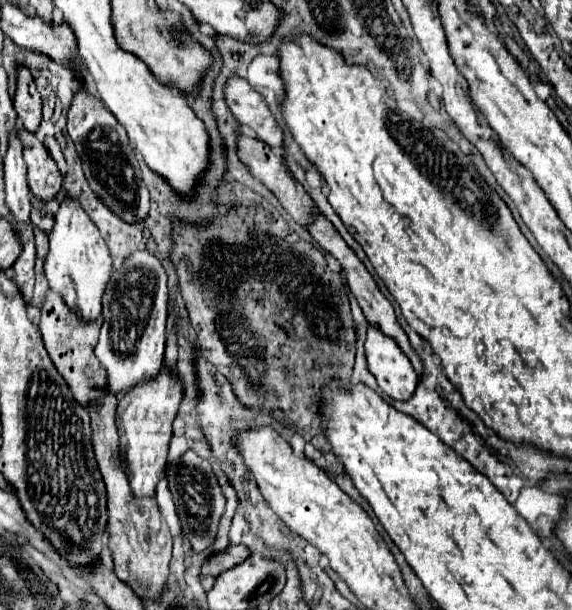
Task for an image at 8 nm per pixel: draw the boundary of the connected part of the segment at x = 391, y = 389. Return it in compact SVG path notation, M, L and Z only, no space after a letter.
M369 325L365 353L369 371L375 375L377 385L395 401L405 401L417 387L417 375L409 357L397 347L397 343L385 337L377 327Z

